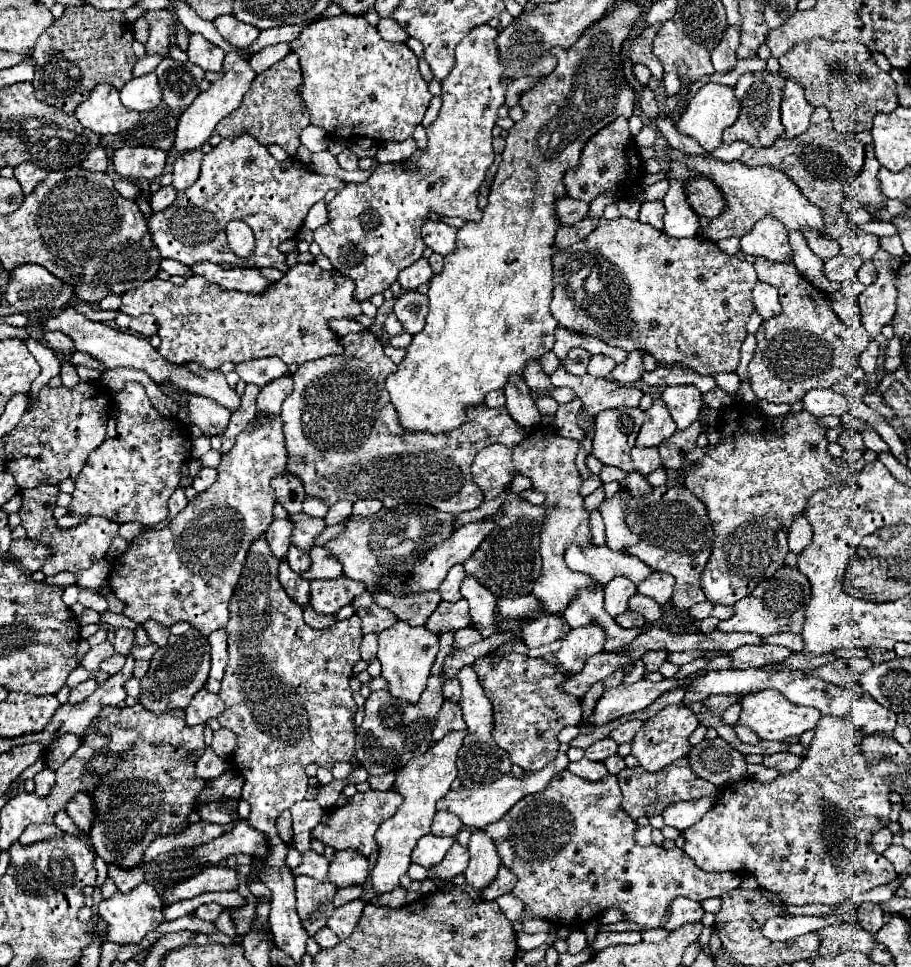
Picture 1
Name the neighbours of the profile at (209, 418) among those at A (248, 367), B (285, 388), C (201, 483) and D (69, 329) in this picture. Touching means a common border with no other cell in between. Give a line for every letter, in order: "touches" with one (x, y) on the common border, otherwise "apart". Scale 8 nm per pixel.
A: apart
B: apart
C: apart
D: touches (206, 397)

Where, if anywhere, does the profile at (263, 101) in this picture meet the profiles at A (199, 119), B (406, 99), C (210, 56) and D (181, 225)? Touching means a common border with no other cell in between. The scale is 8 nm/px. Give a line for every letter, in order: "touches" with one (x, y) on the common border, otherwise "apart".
A: touches (239, 104)
B: touches (300, 85)
C: apart
D: touches (251, 135)

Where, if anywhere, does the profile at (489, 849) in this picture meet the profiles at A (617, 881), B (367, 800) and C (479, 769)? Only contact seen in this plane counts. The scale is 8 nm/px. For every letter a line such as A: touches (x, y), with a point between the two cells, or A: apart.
A: touches (495, 845)
B: apart
C: apart

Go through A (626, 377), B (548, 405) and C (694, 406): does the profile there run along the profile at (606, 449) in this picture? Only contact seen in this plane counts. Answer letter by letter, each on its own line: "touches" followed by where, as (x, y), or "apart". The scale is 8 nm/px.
A: apart
B: apart
C: apart

